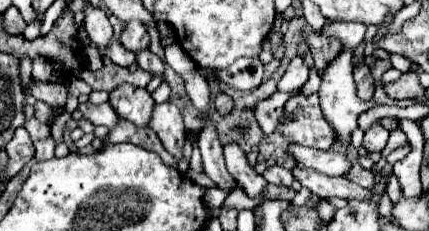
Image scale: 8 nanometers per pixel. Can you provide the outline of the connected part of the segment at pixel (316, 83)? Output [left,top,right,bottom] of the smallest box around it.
[302,67,320,95]

